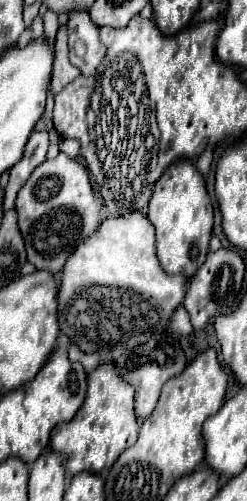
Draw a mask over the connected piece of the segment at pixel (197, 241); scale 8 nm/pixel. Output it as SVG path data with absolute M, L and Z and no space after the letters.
M177 160L177 164L171 164L163 172L161 180L157 180L153 188L147 218L157 230L157 258L163 270L167 274L183 274L193 278L207 258L213 230L213 204L203 176L197 172L193 162Z

